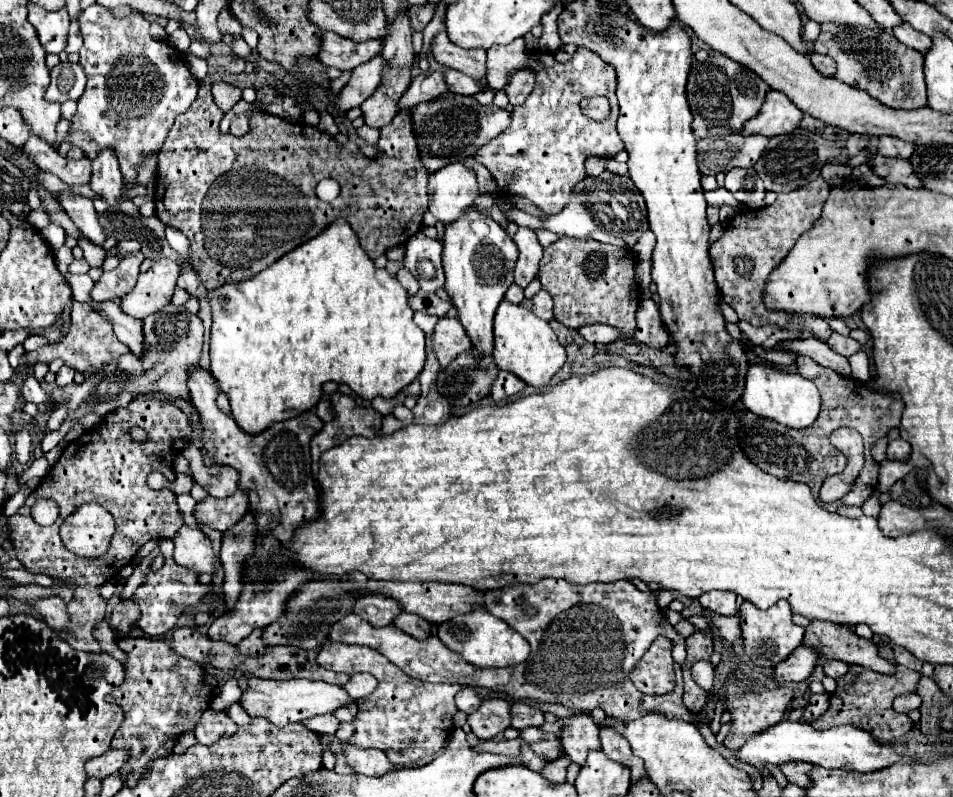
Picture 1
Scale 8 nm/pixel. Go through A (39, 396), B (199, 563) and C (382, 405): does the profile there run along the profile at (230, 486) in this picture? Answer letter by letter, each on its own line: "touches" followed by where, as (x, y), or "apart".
A: apart
B: apart
C: apart

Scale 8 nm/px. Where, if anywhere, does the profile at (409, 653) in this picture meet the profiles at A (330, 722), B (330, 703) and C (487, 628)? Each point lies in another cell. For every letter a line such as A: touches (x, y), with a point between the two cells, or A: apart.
A: apart
B: apart
C: touches (491, 667)

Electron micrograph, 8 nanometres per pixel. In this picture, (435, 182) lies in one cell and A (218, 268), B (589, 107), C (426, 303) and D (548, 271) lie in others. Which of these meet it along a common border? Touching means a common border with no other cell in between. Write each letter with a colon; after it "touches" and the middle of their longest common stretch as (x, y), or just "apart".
A: touches (427, 192)
B: apart
C: apart
D: apart

